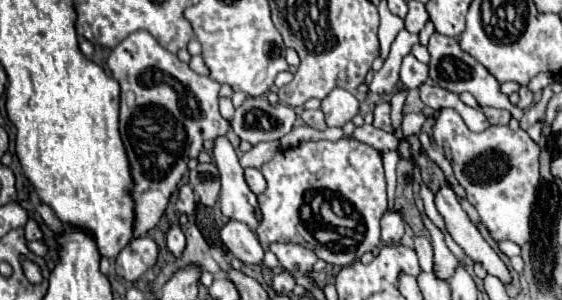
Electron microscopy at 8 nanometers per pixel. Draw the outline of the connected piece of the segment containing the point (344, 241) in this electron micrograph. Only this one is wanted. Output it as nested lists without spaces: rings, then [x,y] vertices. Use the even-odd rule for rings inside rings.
[[[347,136],[337,142],[303,142],[295,148],[279,150],[261,172],[267,180],[267,190],[259,196],[261,224],[255,230],[261,244],[295,242],[311,248],[327,264],[337,266],[347,266],[359,260],[363,252],[373,252],[379,246],[379,220],[387,210],[387,190],[381,154],[375,148],[349,140]],[[315,194],[333,194],[335,198],[341,198],[345,216],[353,218],[347,234],[341,234],[331,226],[329,230],[309,230],[307,220],[303,220],[303,210],[311,210]]]

